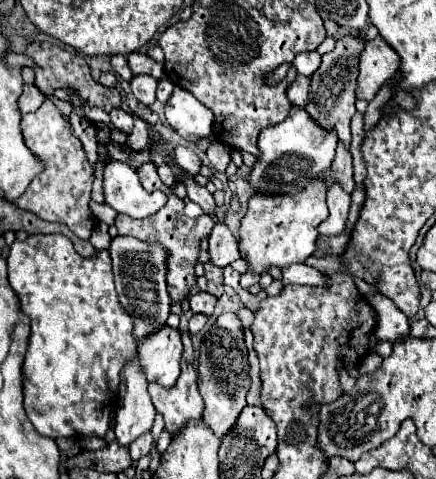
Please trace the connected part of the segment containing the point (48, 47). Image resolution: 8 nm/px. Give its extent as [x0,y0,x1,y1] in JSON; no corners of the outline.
[26,43,122,119]

